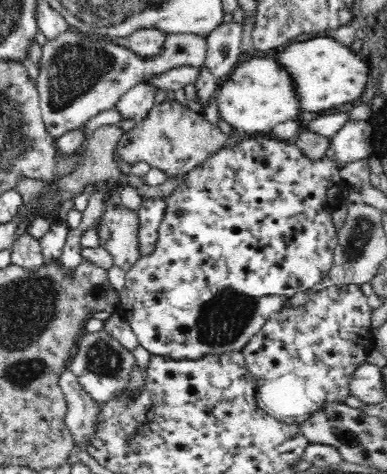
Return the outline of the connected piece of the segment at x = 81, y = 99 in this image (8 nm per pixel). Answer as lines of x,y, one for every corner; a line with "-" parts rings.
68,30
57,40
46,42
42,53
37,87
41,115
50,138
62,141
65,134
83,128
92,116
115,108
120,97
146,78
180,66
201,67
207,54
207,38
191,33
167,35
163,54
156,59
143,60
109,40

